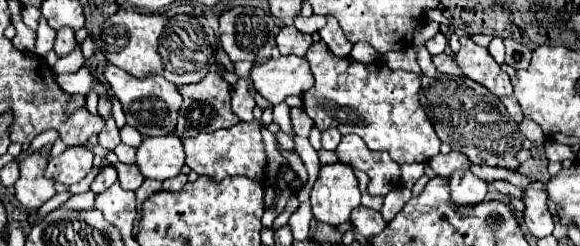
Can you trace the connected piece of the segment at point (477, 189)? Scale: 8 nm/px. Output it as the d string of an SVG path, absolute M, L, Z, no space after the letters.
M456 171L450 177L450 189L456 205L472 205L486 199L486 181L472 175L470 171Z

